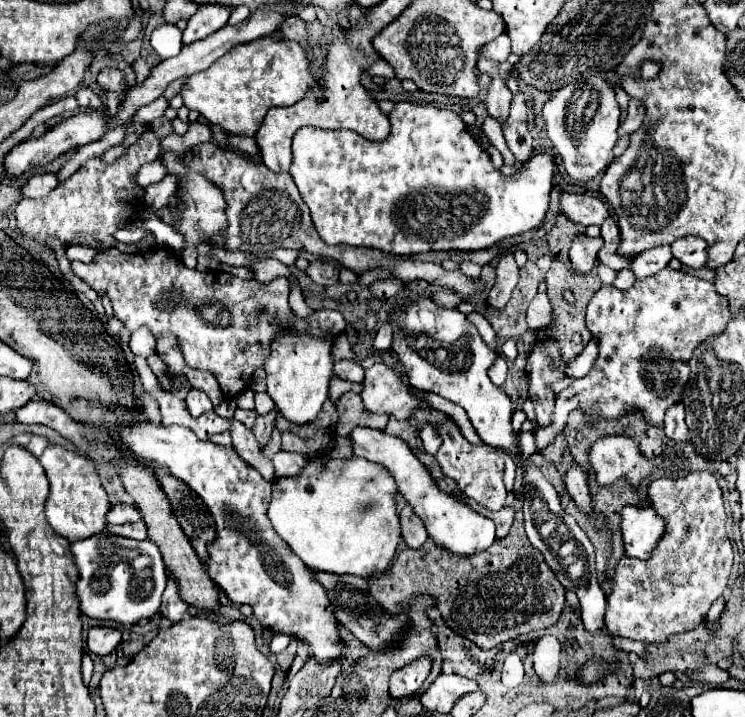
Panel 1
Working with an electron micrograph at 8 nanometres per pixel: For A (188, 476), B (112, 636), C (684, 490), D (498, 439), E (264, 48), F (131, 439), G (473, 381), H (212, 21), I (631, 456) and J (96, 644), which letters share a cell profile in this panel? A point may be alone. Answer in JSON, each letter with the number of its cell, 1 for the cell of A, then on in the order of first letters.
{"A":1,"B":2,"C":3,"D":4,"E":5,"F":1,"G":4,"H":6,"I":7,"J":2}

